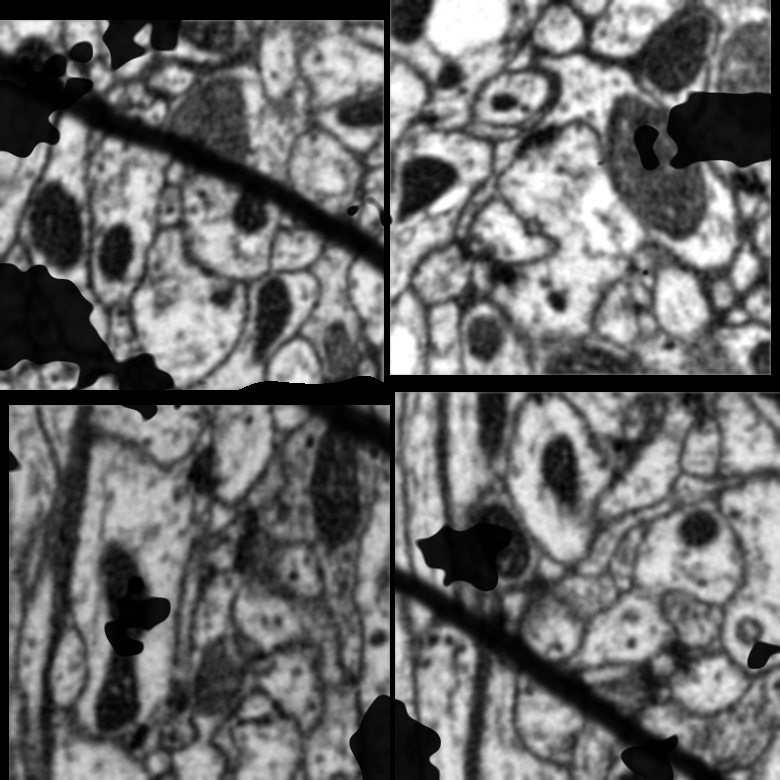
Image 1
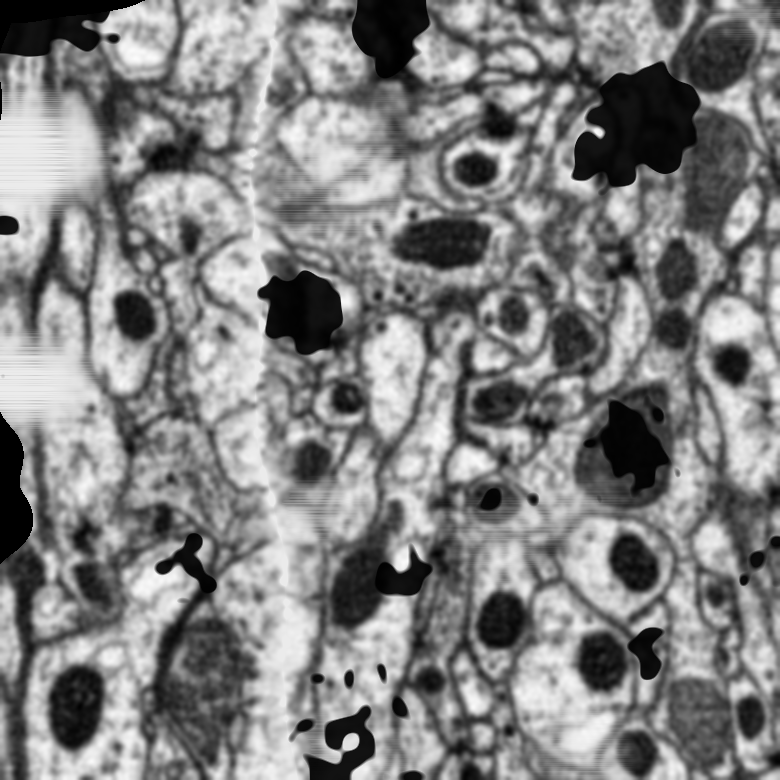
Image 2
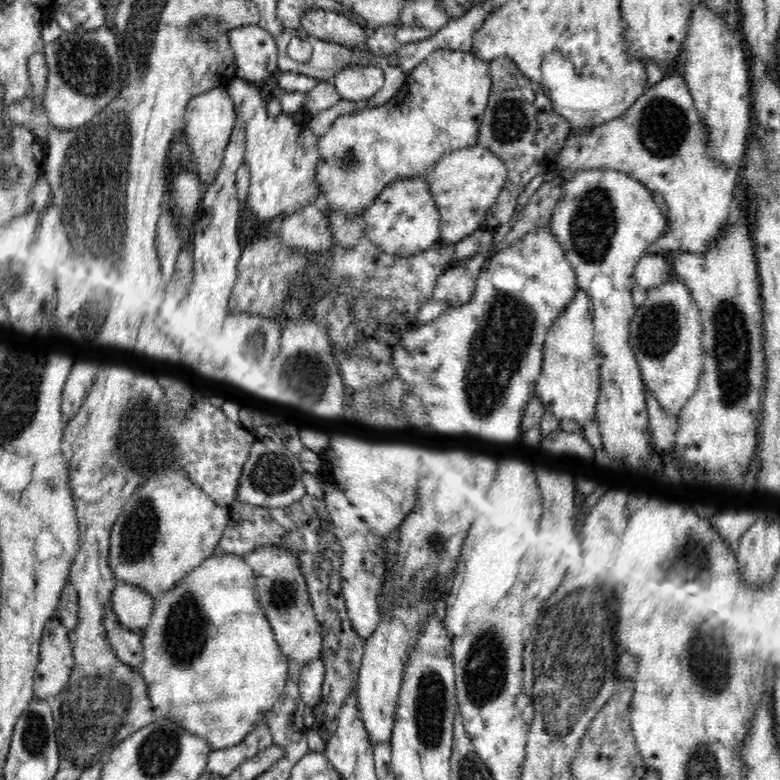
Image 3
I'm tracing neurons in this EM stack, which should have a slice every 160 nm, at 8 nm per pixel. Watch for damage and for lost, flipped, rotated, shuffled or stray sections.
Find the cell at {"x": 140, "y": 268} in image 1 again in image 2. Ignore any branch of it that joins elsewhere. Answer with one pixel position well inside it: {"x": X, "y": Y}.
{"x": 500, "y": 619}

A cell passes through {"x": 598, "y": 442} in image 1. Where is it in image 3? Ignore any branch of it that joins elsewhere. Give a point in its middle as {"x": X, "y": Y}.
{"x": 578, "y": 17}

